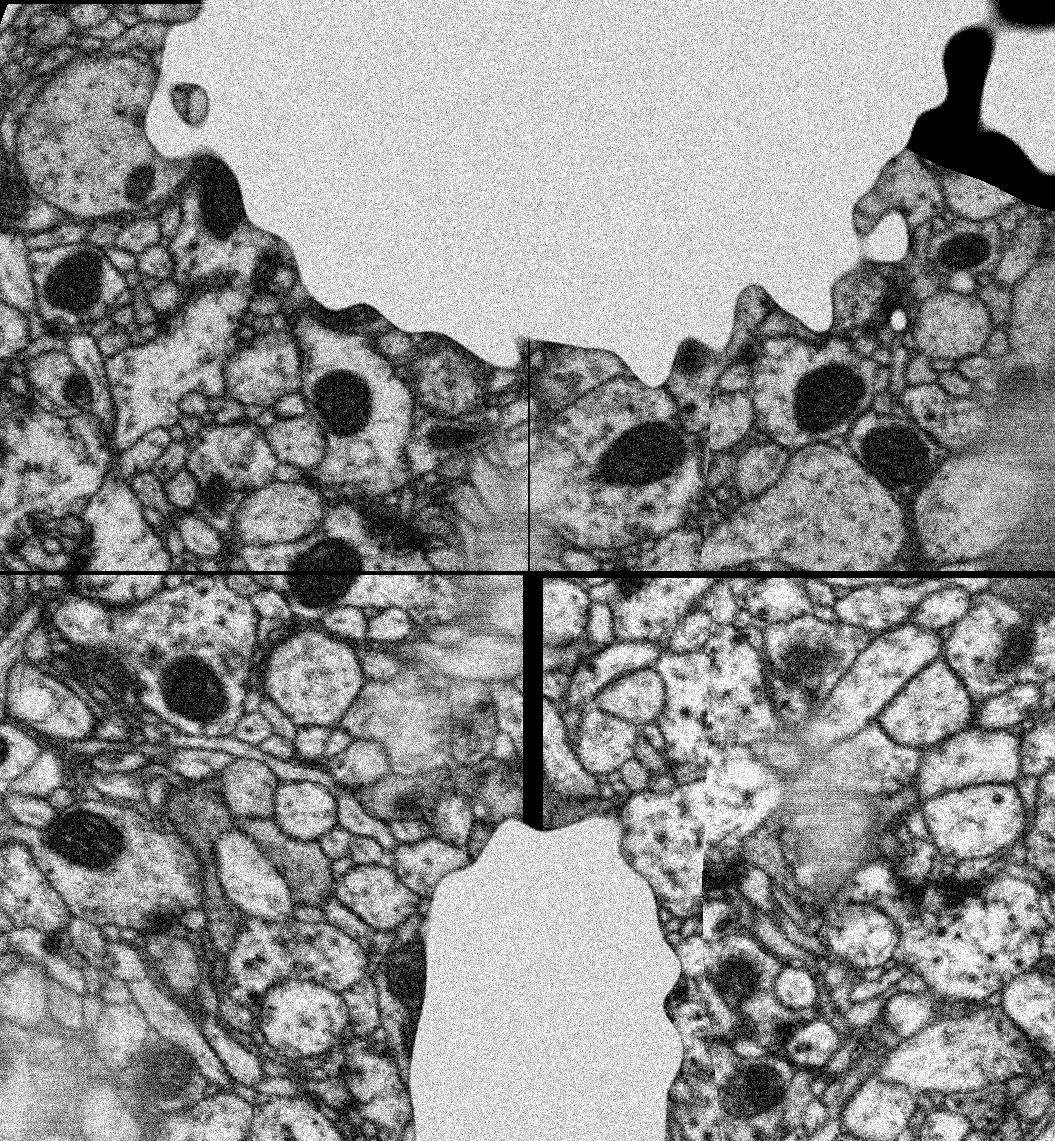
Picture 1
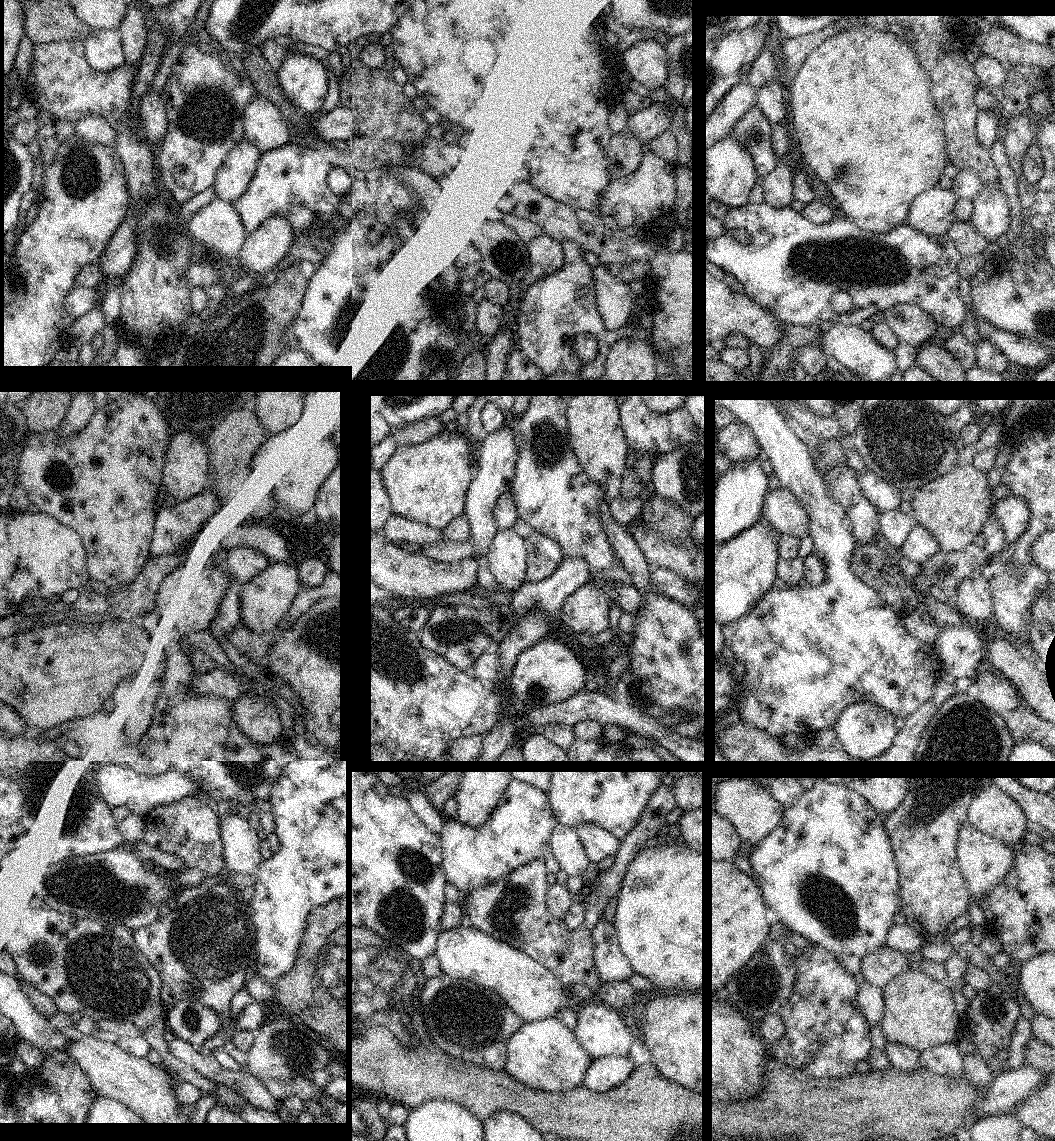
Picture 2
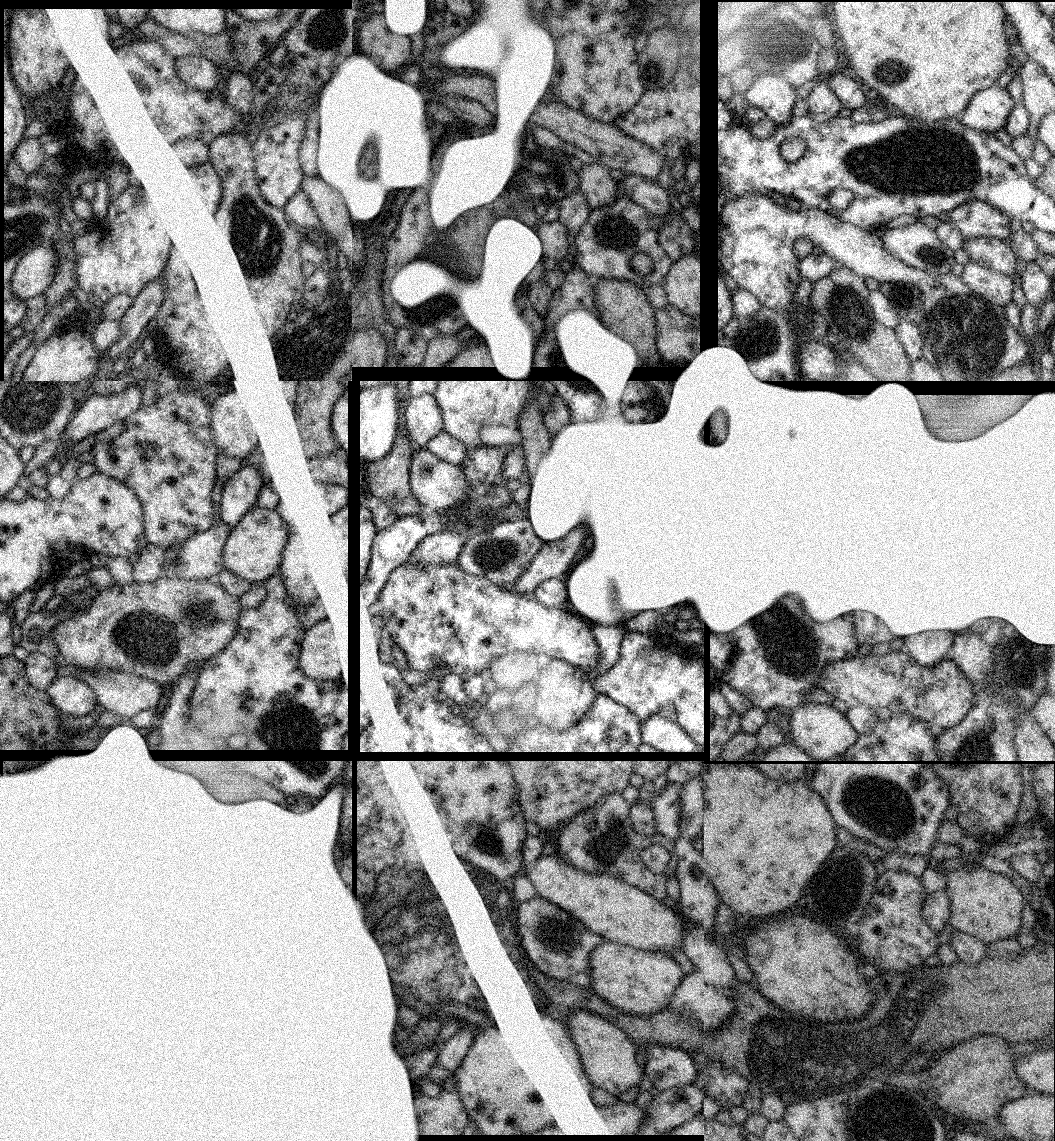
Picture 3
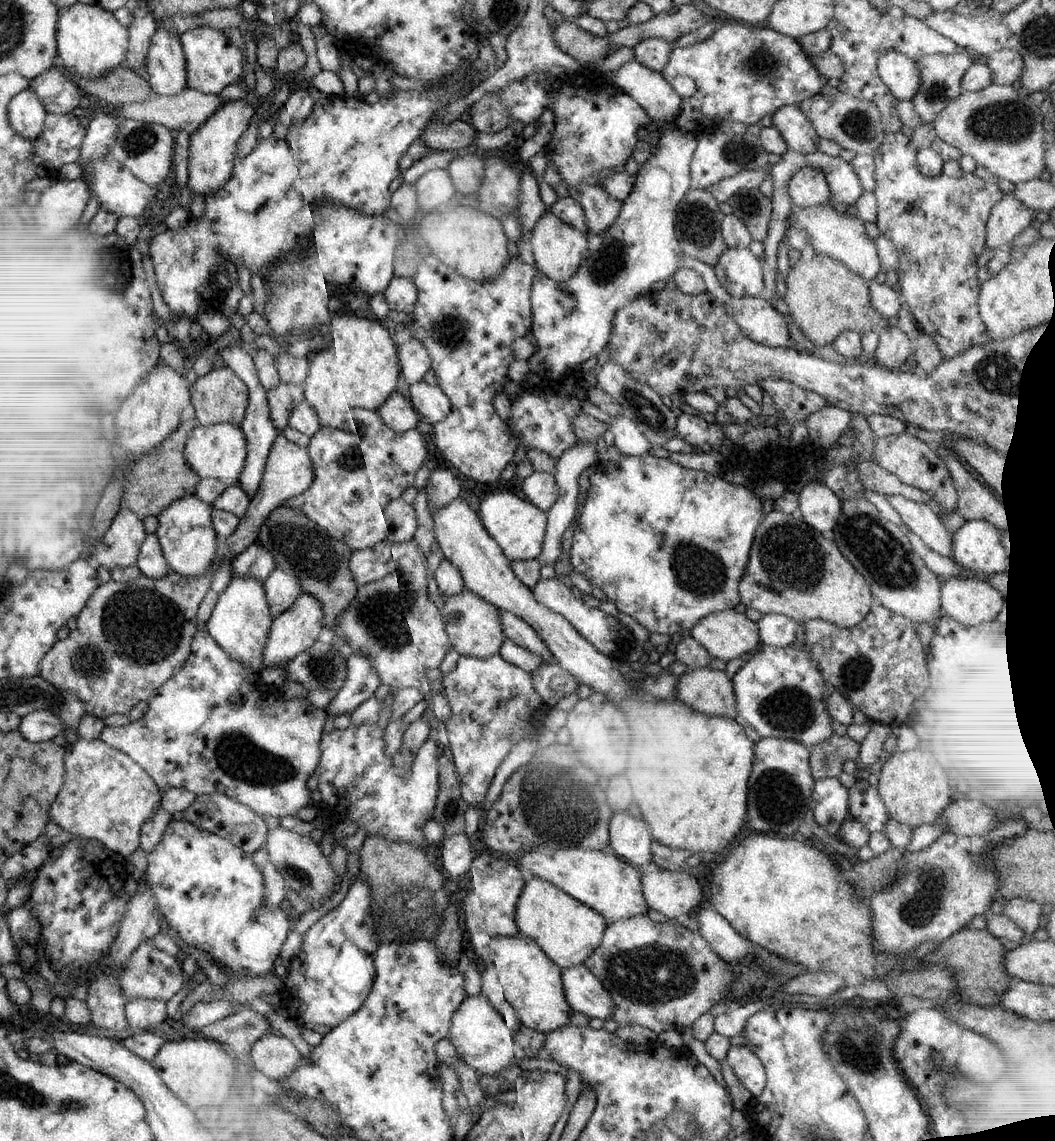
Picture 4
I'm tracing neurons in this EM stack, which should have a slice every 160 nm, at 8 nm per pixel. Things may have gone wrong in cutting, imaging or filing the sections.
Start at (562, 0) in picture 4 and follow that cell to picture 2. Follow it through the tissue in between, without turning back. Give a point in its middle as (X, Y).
(754, 131)

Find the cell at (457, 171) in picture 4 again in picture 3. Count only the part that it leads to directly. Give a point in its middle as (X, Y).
(601, 189)

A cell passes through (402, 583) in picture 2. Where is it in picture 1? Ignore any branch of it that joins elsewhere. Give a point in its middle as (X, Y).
(364, 761)

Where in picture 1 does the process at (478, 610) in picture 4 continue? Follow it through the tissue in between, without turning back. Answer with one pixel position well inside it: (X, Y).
(638, 696)

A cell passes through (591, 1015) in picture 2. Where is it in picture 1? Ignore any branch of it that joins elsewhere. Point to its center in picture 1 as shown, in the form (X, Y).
(936, 612)

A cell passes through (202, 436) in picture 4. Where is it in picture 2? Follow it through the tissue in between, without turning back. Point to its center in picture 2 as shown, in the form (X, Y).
(297, 479)

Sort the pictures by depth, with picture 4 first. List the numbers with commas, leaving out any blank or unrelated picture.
4, 1, 3, 2

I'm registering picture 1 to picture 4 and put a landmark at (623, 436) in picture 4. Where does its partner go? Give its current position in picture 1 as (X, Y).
(501, 463)

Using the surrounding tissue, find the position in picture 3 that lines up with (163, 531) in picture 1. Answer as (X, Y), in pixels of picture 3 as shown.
(561, 195)

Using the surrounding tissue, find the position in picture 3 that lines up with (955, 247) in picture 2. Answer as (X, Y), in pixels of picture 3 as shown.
(1012, 145)

